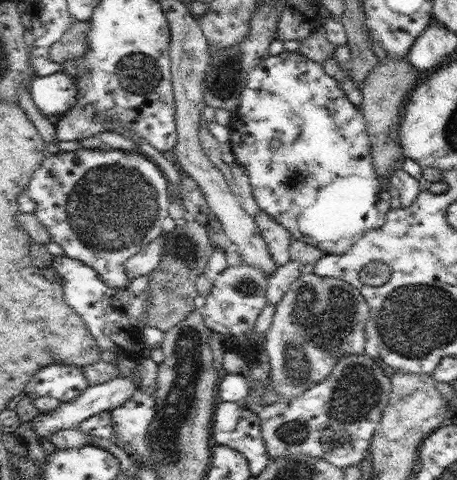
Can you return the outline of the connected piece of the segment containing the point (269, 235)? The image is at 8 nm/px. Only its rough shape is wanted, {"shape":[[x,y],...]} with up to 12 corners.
{"shape":[[264,211],[255,220],[272,262],[291,261],[292,235]]}

